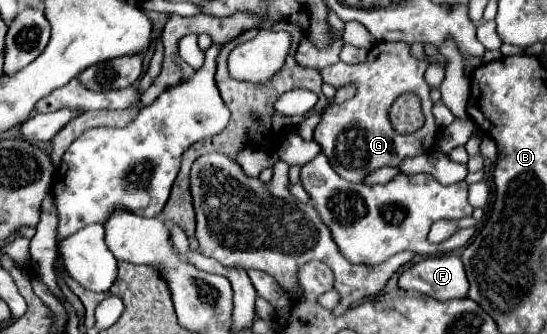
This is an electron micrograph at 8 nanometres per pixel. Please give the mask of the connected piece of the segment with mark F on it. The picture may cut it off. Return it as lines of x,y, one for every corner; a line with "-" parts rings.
457,254
431,256
413,264
398,280
402,290
415,290
435,300
451,300
467,296
467,276

